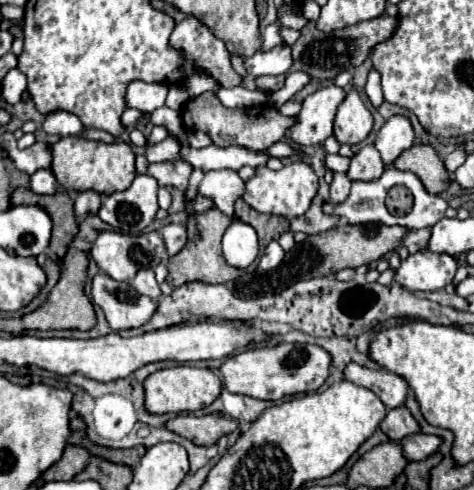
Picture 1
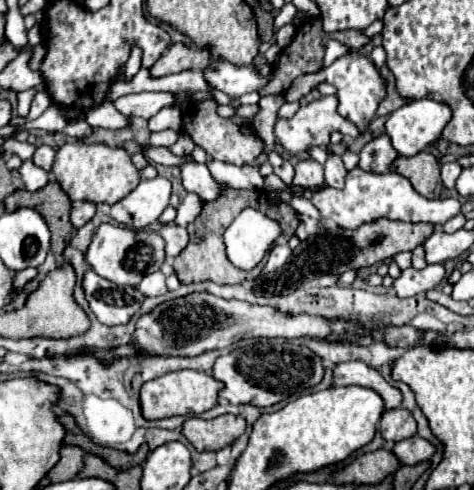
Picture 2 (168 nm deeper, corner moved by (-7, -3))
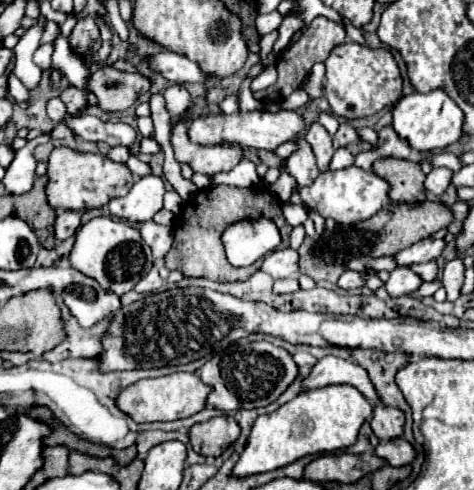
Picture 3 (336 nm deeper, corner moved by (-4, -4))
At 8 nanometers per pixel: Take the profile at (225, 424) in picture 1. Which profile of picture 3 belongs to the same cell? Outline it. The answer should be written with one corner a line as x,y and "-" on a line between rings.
222,415
222,417
212,417
204,423
196,423
190,427
190,445
196,453
208,457
218,457
220,453
224,453
228,449
228,445
232,445
238,435
240,435
240,427
234,419

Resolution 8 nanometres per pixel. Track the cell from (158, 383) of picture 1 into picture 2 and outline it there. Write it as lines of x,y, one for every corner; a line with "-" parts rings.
177,370
169,372
165,376
159,376
155,380
149,380
143,384
139,394
139,406
145,420
159,420
159,418
171,418
171,416
191,416
211,410
217,404
217,394
223,388
219,380
215,380
207,372
197,370

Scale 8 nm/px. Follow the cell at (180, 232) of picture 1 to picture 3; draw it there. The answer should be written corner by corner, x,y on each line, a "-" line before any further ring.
146,221
142,225
138,225
138,231
142,233
144,241
152,247
152,253
154,253
154,259
156,259
156,265
160,265
166,257
166,253
170,251
172,243
174,243
174,237
172,237
172,229
166,227
166,225
158,225
154,221

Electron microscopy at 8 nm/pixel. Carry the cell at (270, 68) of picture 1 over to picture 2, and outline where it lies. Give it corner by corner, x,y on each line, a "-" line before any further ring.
215,60
215,68
203,68
201,72
211,88
225,92
231,98
255,92
271,80
271,74
259,76
255,72
255,66
233,66
225,60

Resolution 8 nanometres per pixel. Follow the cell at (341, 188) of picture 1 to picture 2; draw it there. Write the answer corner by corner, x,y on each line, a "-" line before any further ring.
327,150
327,160
325,160
323,166
325,166
325,184
333,186
333,188
343,188
347,170
345,170
345,166
341,162
341,156

